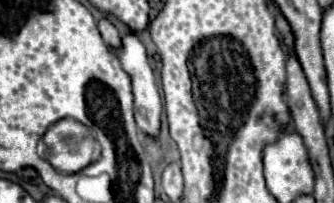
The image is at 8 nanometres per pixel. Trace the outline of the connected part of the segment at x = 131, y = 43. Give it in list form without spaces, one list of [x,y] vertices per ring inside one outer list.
[[[133,31],[121,35],[121,47],[117,57],[133,81],[133,105],[137,127],[147,135],[159,135],[163,103],[153,69],[147,59],[145,45]]]

